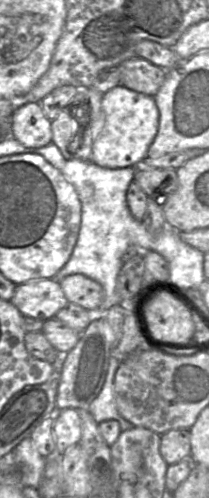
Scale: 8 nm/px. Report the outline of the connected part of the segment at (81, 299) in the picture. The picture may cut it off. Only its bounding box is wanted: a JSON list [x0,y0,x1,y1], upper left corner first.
[59,274,104,313]

